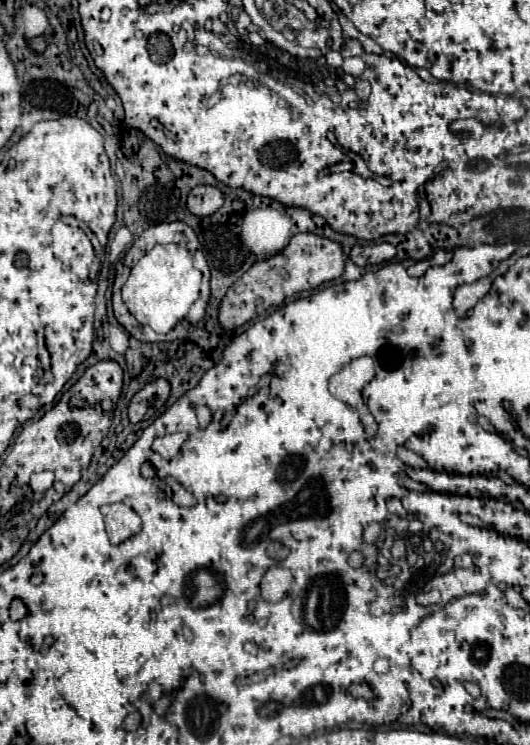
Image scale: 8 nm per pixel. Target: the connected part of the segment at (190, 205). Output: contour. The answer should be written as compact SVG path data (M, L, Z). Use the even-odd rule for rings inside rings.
M197 185L187 197L187 209L197 217L209 217L223 205L223 193L211 185Z

